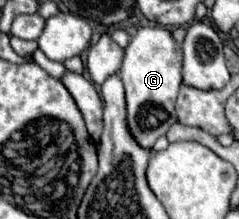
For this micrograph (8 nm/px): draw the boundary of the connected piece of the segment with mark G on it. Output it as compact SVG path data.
M145 26L129 40L119 68L127 96L127 126L135 142L151 150L155 140L177 122L175 100L181 86L181 48L163 26Z

